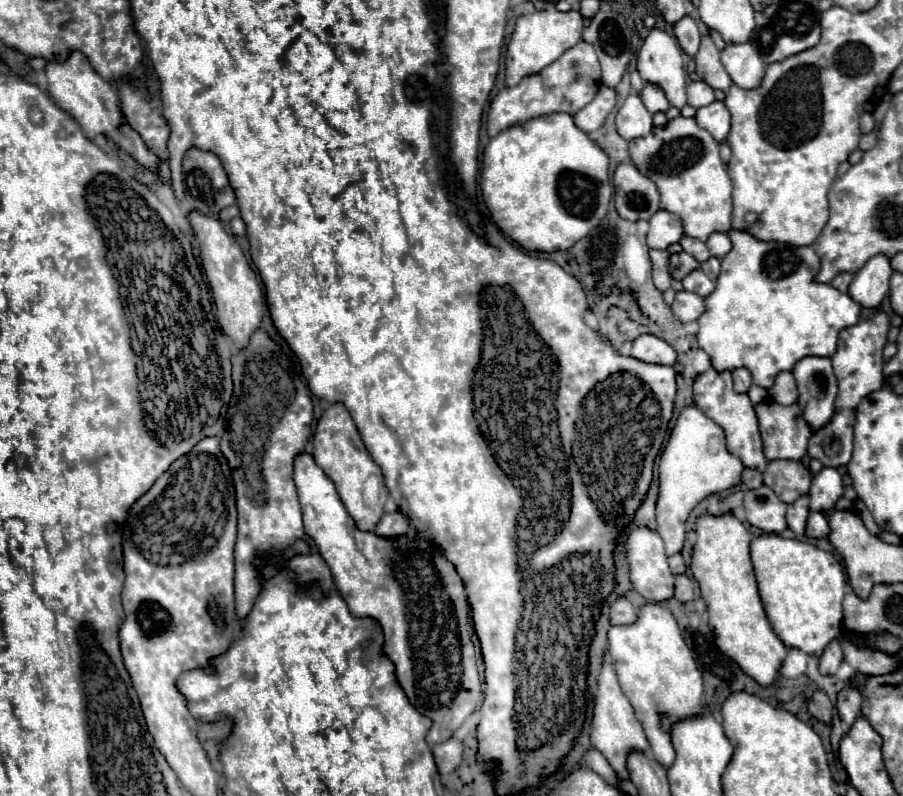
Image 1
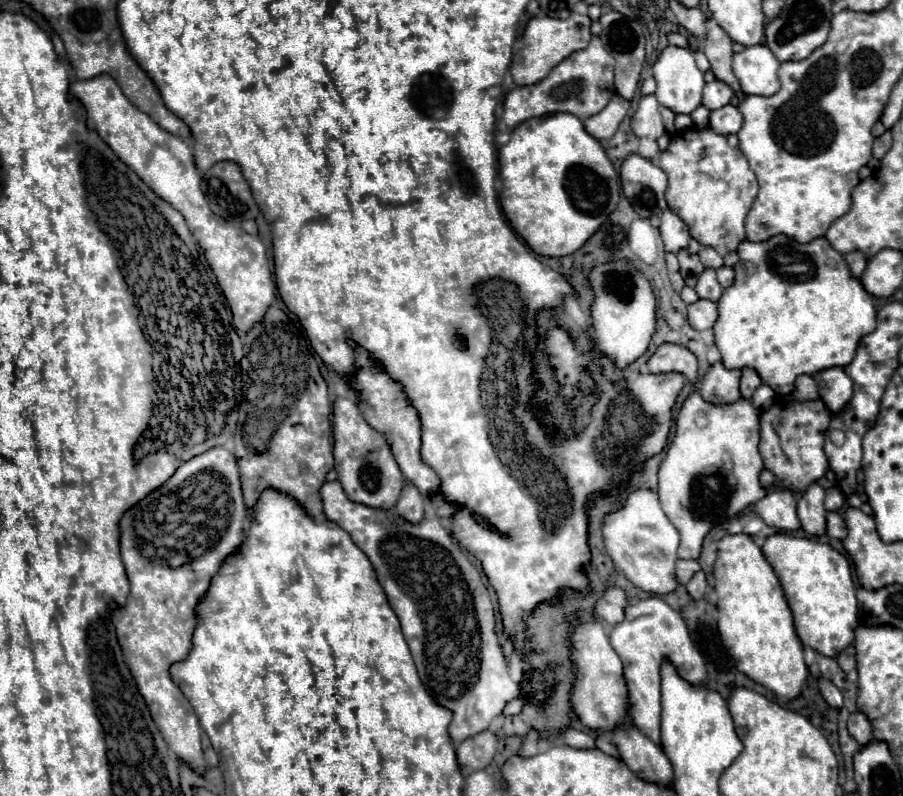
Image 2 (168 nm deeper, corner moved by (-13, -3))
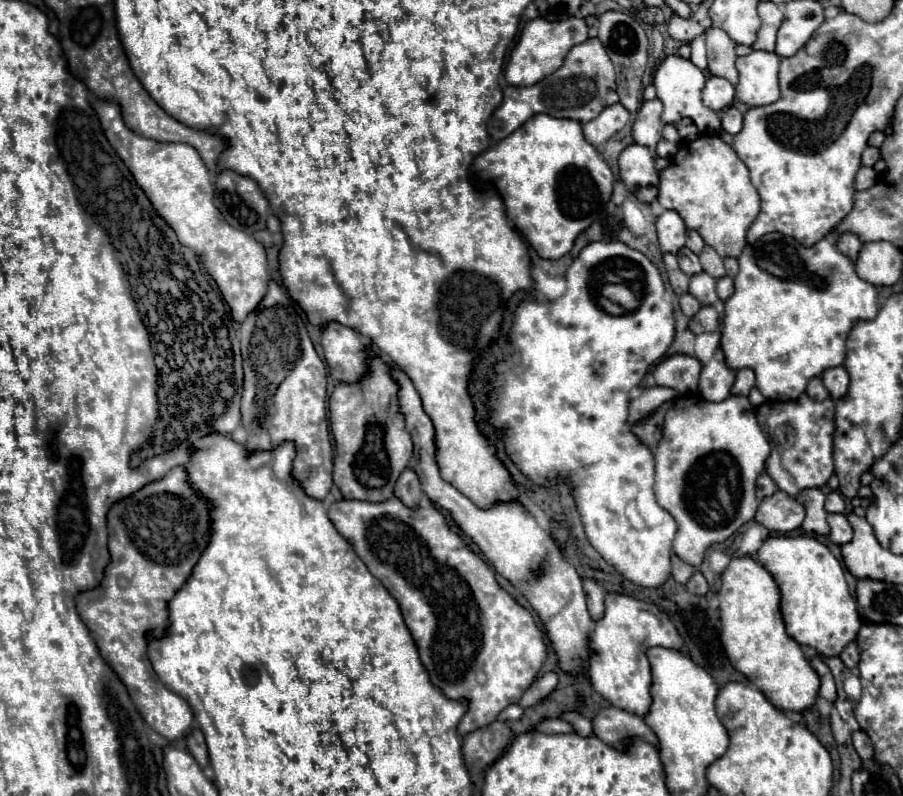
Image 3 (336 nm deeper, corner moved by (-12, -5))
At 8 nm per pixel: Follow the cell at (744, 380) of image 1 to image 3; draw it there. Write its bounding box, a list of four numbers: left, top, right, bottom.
[731,369,755,395]

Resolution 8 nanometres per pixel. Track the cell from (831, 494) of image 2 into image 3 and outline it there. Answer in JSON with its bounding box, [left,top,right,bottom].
[827,491,845,513]

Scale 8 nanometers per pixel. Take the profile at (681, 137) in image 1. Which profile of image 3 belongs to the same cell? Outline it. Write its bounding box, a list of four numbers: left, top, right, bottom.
[657,135,761,257]

